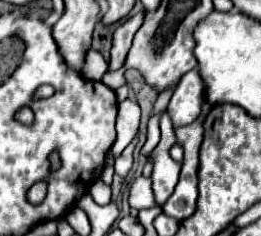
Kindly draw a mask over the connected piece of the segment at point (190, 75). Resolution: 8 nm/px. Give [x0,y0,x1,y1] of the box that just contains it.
[168,70,202,128]

